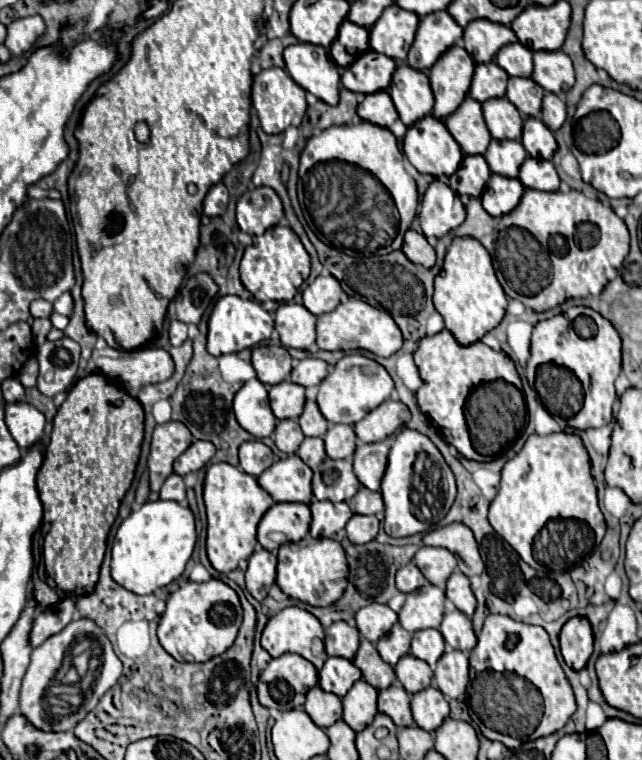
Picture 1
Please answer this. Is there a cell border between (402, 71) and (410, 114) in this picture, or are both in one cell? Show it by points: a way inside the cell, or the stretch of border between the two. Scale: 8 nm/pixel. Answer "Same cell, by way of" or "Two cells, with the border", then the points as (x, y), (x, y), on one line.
Same cell, by way of (415, 110)

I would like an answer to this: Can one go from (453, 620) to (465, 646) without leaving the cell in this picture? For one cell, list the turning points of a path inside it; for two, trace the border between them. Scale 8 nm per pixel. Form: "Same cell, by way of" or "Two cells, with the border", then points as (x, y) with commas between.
Same cell, by way of (460, 633)

